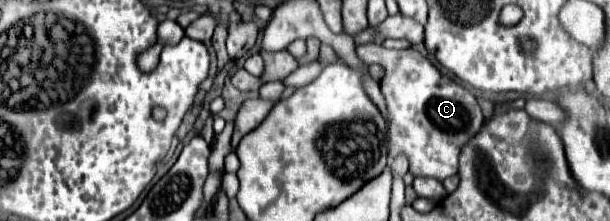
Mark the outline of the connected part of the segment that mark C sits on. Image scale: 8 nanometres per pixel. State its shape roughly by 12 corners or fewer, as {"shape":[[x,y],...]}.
{"shape":[[357,46],[385,70],[391,156],[457,174],[483,124],[475,96],[415,48]]}

